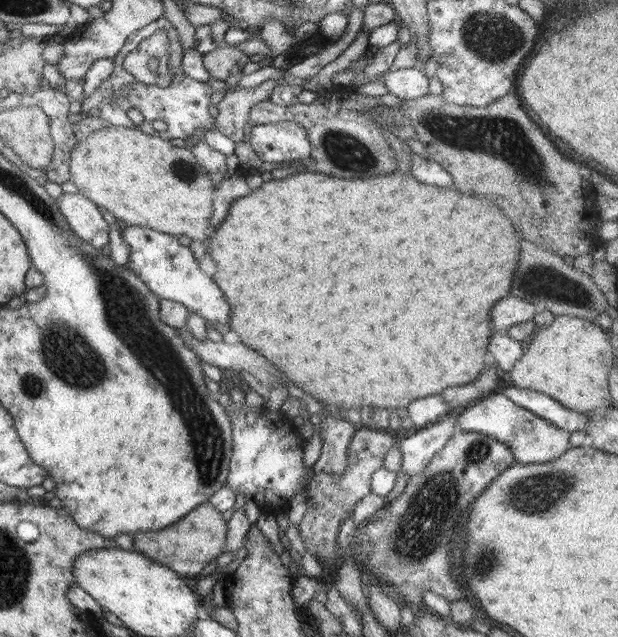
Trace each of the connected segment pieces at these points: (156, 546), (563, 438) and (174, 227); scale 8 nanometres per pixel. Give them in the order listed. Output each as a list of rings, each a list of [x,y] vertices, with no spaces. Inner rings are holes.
[[[208,502],[197,506],[184,516],[184,520],[179,520],[164,530],[136,534],[133,538],[134,551],[192,579],[202,572],[211,560],[222,554],[227,539],[227,521],[222,517],[222,513]]]
[[[503,392],[492,393],[490,396],[480,399],[477,403],[460,409],[459,413],[455,414],[455,430],[477,432],[499,440],[502,444],[508,445],[515,456],[516,462],[522,464],[547,463],[564,455],[571,448],[568,441],[571,434],[568,431],[558,428],[555,424],[540,418],[540,416],[536,416],[536,413],[530,412],[526,408],[514,404]]]
[[[108,127],[103,128],[90,134],[86,140],[80,140],[79,143],[70,151],[70,181],[72,181],[80,191],[90,197],[90,201],[98,206],[102,206],[104,210],[108,210],[115,218],[124,225],[136,226],[140,228],[151,229],[162,234],[168,234],[176,238],[181,235],[187,236],[192,240],[205,241],[209,239],[212,233],[210,226],[213,215],[213,198],[216,190],[214,182],[208,178],[206,170],[198,164],[196,157],[187,150],[186,147],[176,147],[169,140],[152,136],[151,134],[142,132],[140,129],[124,128],[124,127]]]

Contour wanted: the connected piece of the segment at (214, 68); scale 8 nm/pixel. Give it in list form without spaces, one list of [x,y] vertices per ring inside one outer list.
[[[225,44],[208,54],[203,55],[203,63],[212,79],[225,81],[230,76],[242,71],[248,64],[250,55],[235,45]]]

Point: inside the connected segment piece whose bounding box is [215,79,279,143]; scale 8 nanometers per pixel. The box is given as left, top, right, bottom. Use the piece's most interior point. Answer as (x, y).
(232, 119)

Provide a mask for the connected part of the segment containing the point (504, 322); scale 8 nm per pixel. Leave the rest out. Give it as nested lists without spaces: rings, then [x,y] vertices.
[[[508,295],[500,300],[490,312],[492,318],[491,328],[496,332],[502,328],[508,328],[526,321],[532,321],[534,315],[538,314],[539,306],[537,303],[528,302],[523,298]]]

